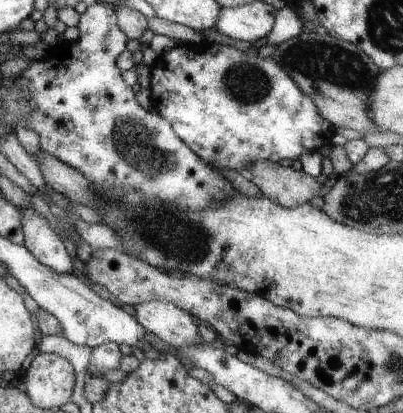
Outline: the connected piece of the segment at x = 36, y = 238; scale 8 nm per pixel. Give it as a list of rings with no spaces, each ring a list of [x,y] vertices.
[[[31,209],[20,210],[20,223],[23,246],[41,264],[50,266],[57,273],[71,273],[71,252],[43,215]]]

